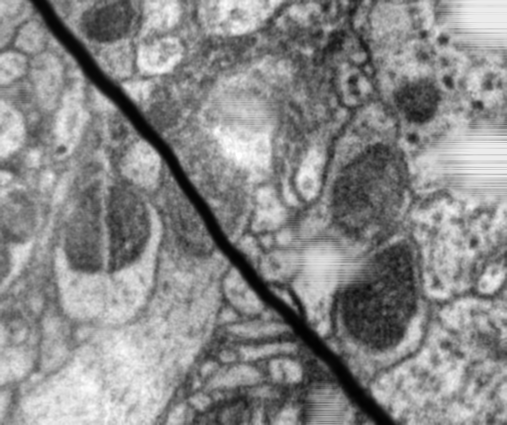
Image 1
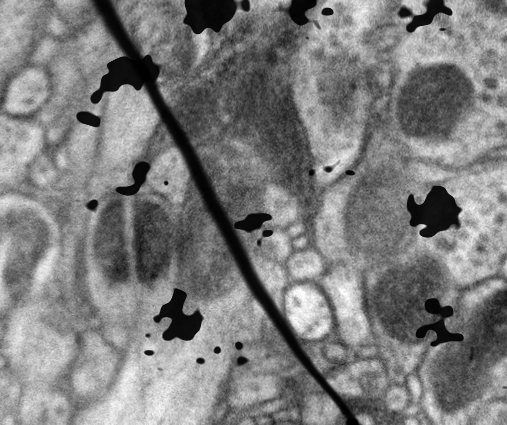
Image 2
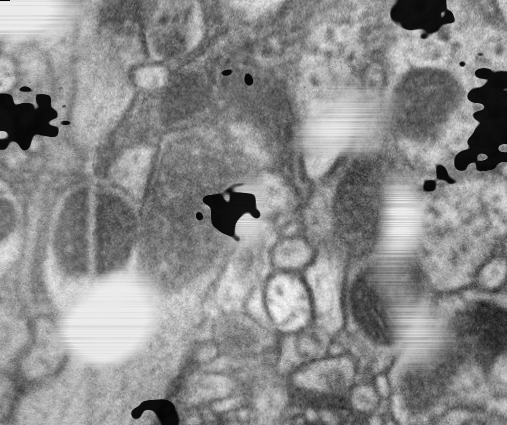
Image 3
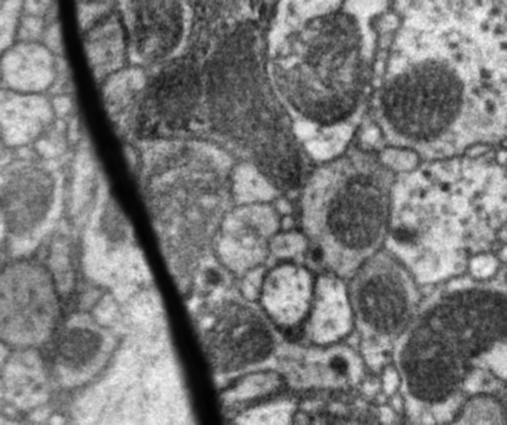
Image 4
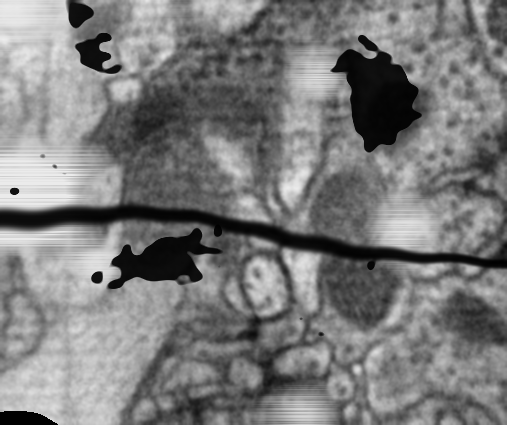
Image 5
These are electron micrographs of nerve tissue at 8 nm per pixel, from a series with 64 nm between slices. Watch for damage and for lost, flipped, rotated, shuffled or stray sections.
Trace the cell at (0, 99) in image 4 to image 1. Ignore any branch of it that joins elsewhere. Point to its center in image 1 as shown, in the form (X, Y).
(0, 131)

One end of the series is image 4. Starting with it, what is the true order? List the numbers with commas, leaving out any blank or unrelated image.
4, 2, 3, 5, 1

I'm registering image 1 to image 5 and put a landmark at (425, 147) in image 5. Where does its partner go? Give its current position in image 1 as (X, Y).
(449, 133)

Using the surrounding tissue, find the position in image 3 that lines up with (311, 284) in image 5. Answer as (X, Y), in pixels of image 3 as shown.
(335, 301)

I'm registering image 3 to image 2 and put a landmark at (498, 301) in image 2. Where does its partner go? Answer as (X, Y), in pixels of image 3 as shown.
(469, 312)

